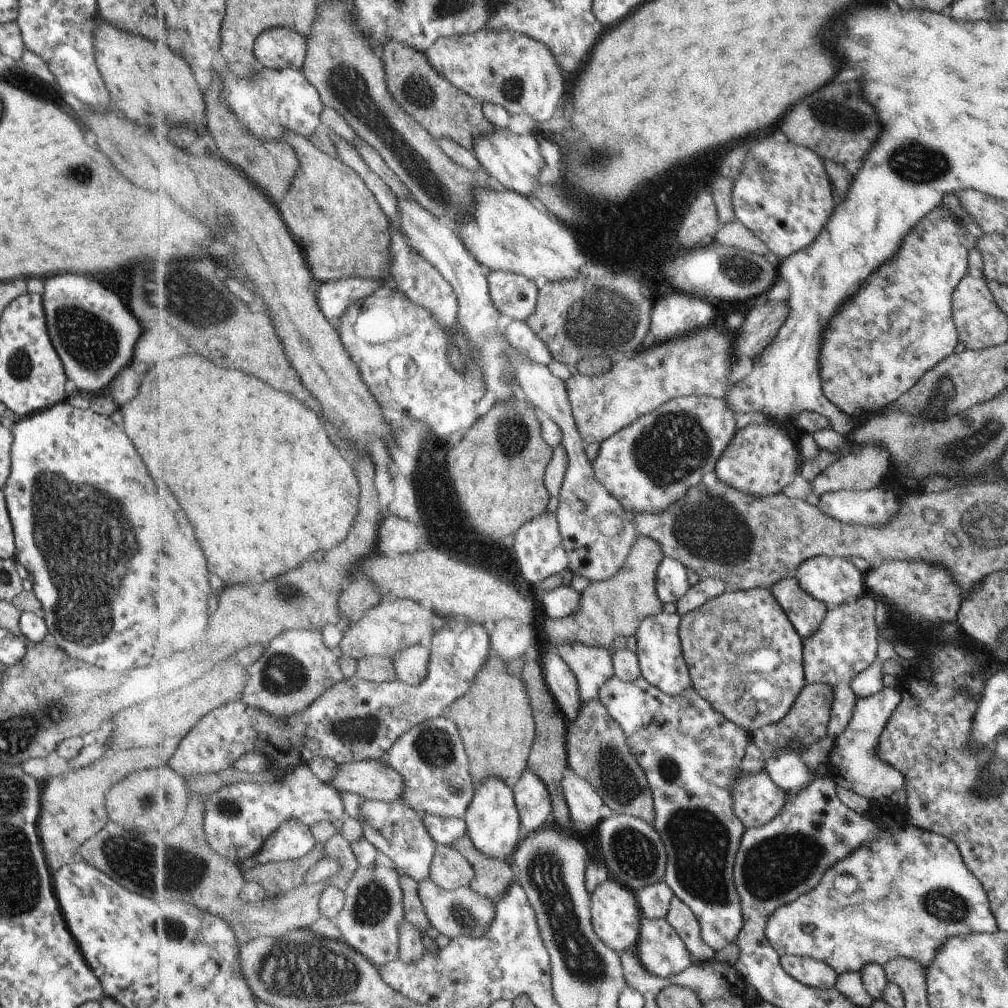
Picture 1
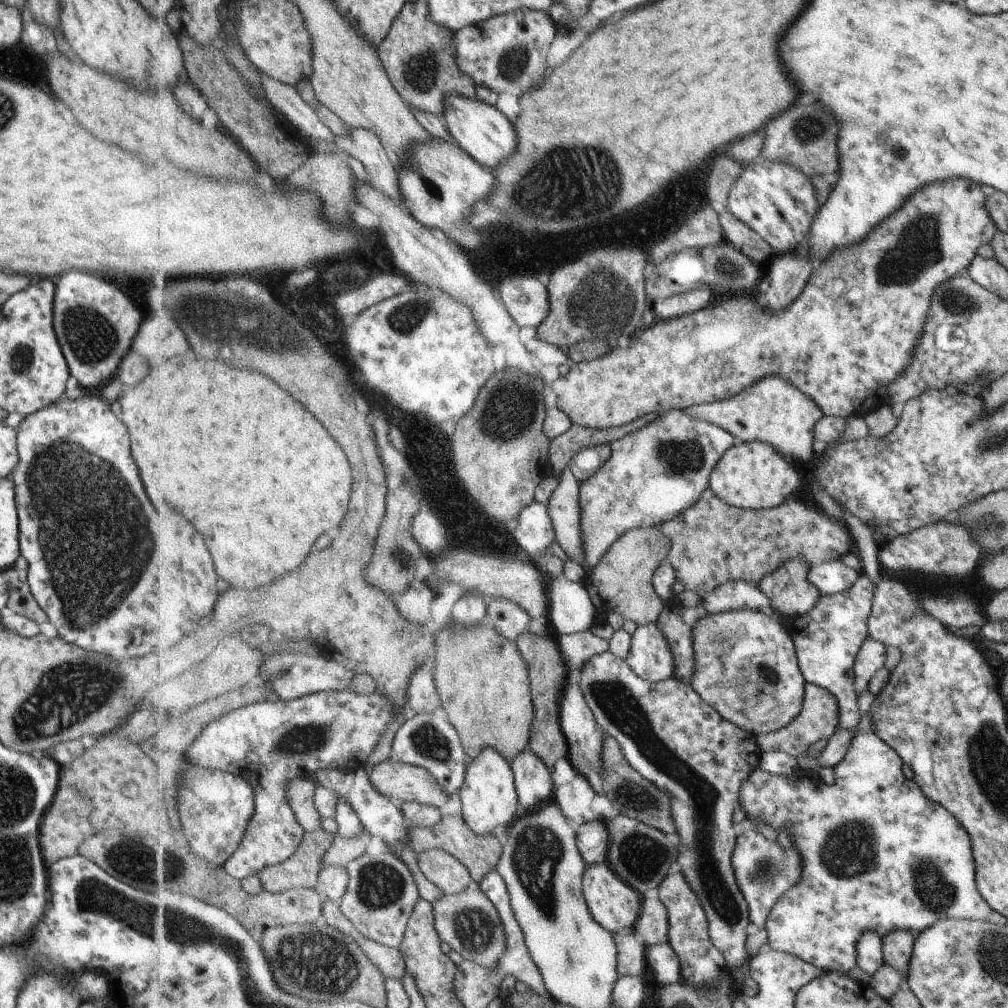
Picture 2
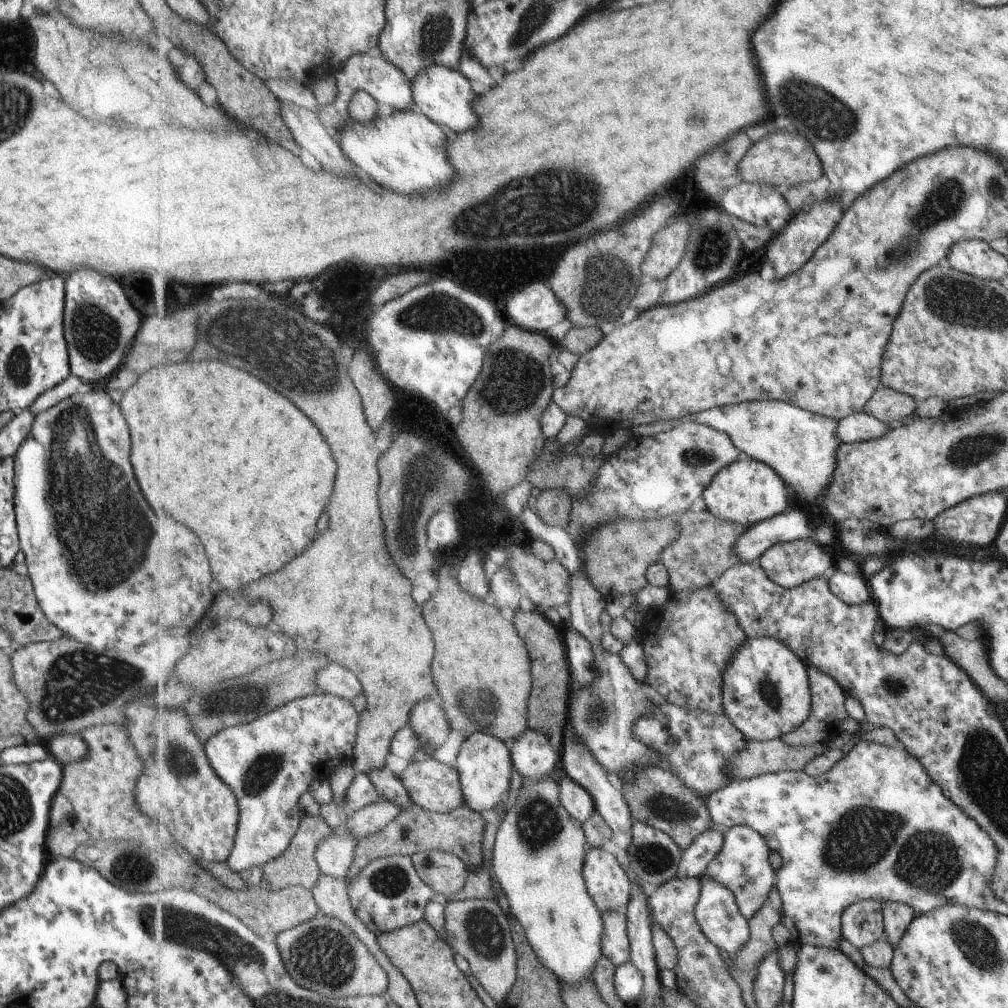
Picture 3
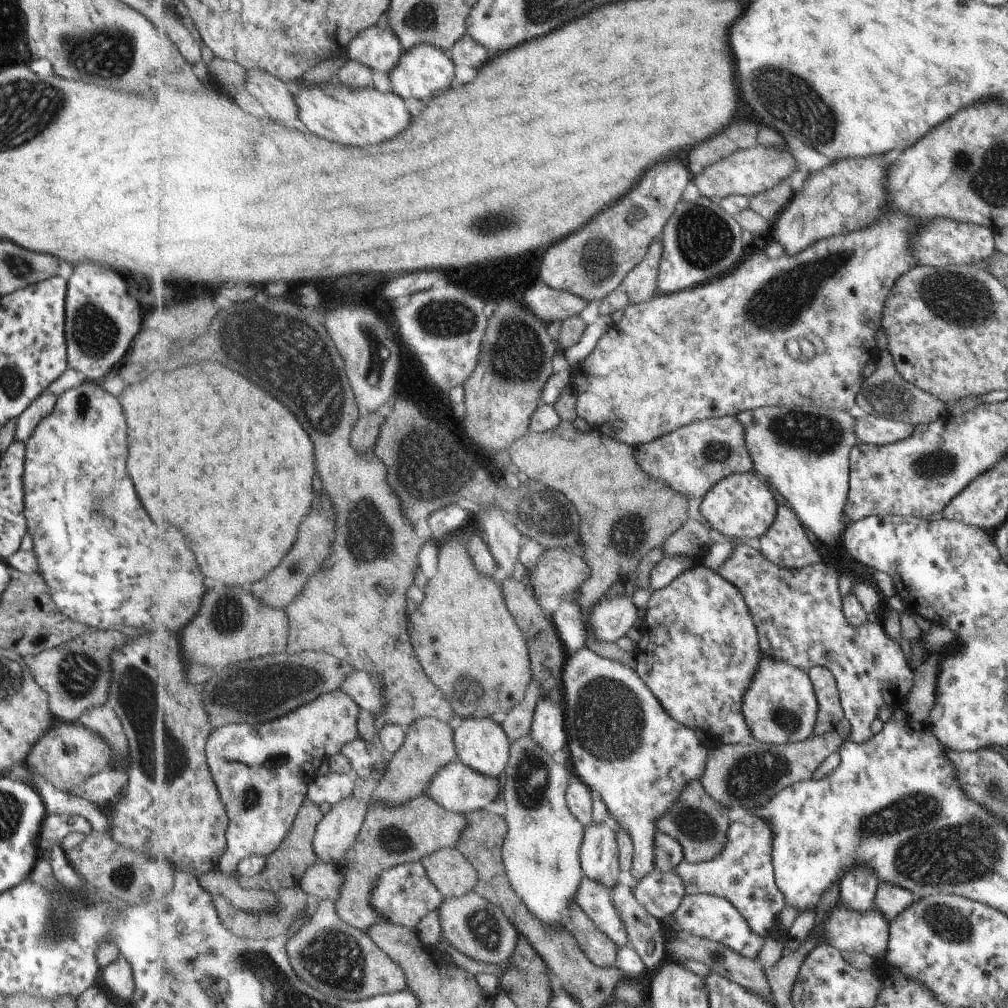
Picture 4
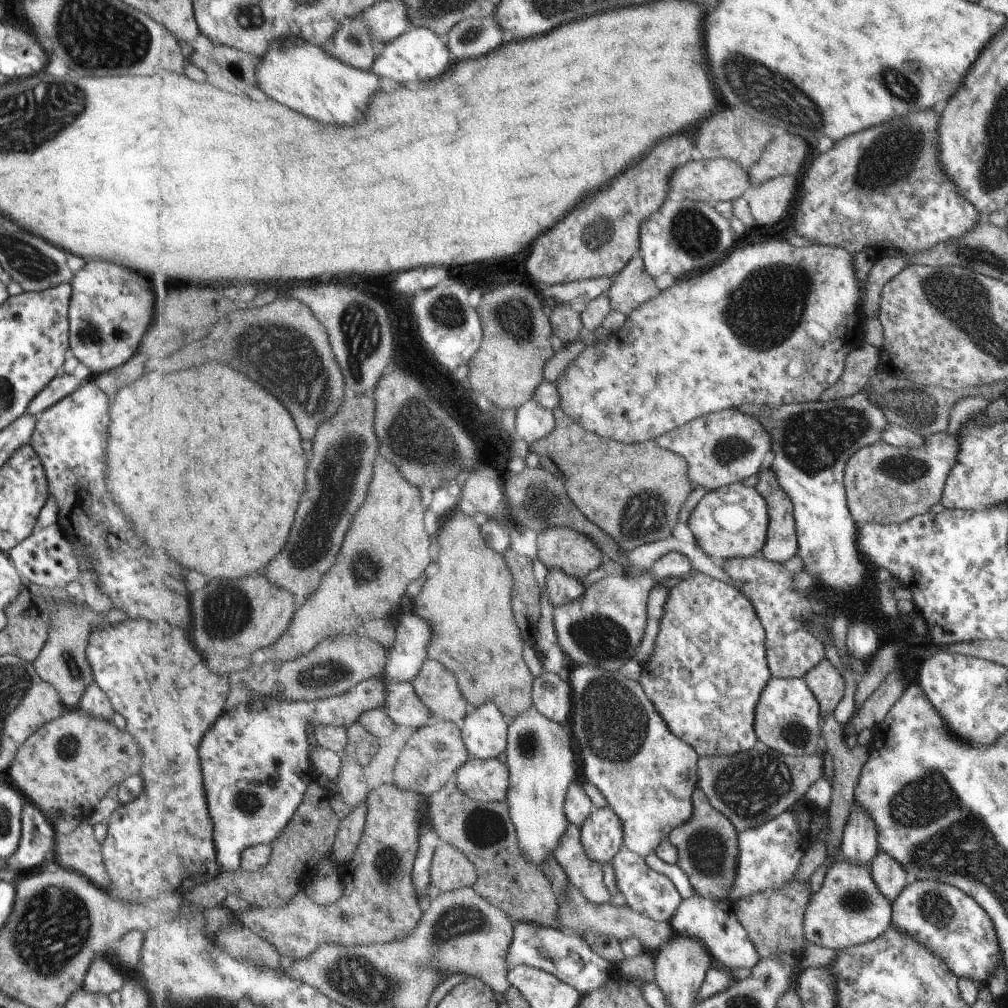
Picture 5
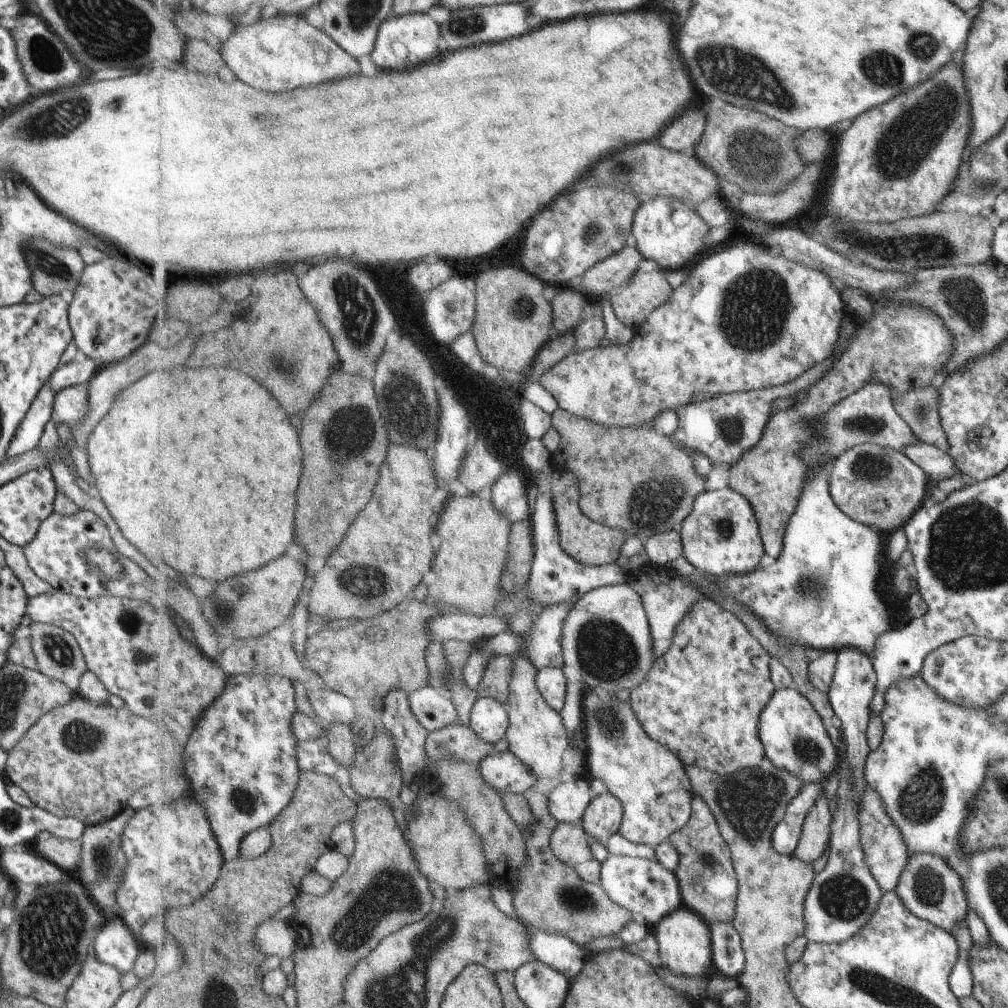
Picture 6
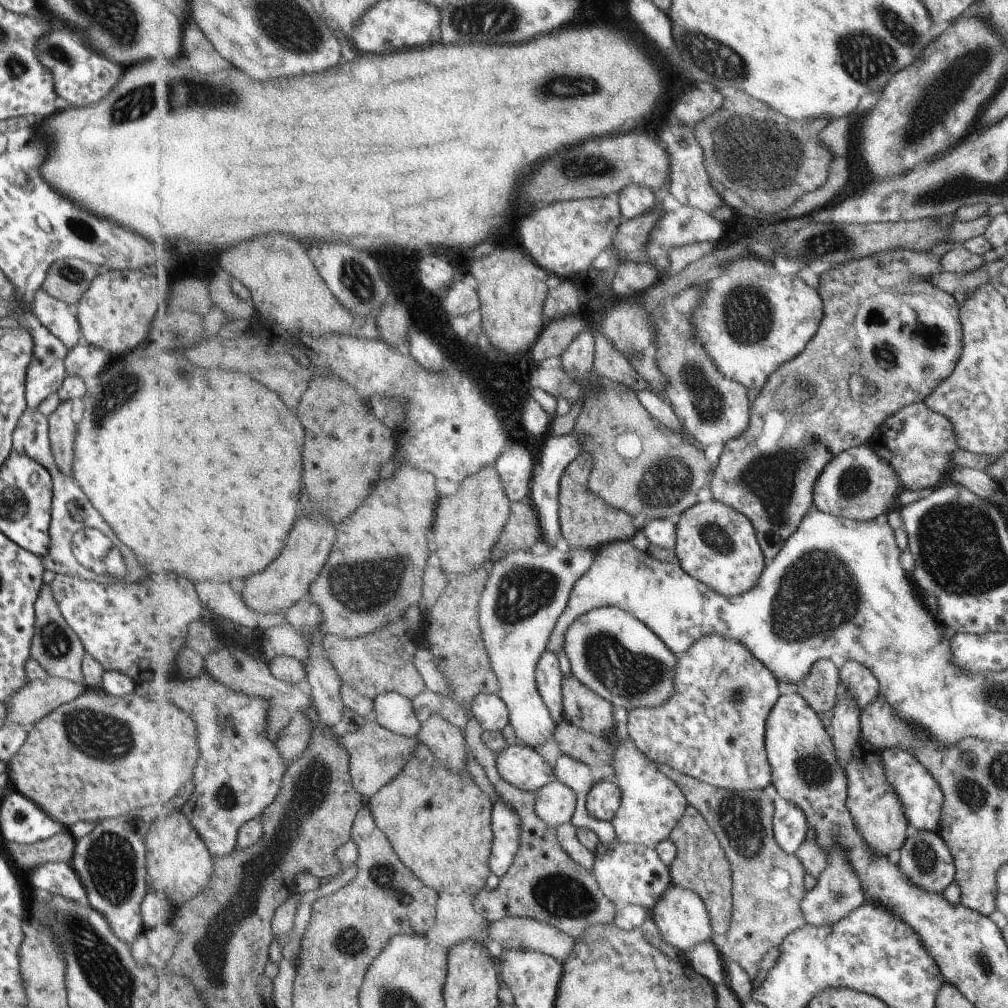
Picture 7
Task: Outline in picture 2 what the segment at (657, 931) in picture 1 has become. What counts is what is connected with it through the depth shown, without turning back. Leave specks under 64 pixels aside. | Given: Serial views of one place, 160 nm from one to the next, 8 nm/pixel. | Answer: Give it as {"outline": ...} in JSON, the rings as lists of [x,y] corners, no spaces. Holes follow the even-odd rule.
{"outline":[[[669,942],[647,946],[645,950],[645,963],[655,973],[656,986],[666,987],[681,982],[682,964]]]}

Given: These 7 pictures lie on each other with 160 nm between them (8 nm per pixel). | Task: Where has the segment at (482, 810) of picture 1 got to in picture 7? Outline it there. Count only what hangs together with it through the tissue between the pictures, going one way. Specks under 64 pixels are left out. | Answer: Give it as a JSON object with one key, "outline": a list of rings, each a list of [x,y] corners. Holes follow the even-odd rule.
{"outline":[[[478,693],[471,702],[471,710],[484,730],[503,730],[510,722],[508,706],[498,693]]]}

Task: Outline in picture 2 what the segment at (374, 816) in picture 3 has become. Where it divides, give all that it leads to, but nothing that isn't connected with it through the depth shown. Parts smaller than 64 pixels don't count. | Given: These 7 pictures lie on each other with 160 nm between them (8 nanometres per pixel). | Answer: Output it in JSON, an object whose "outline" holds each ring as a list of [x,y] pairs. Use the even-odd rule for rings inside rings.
{"outline":[[[365,828],[360,835],[349,837],[343,834],[336,834],[334,844],[330,846],[324,857],[324,868],[329,865],[348,866],[351,861],[363,856],[372,834]]]}

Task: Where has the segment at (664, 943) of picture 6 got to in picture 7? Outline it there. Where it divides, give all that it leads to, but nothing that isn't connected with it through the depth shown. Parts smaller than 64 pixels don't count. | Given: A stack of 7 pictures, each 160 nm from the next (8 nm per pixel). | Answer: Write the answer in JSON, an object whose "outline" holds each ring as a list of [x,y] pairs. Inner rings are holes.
{"outline":[[[671,885],[657,901],[650,915],[655,922],[658,922],[664,940],[670,942],[681,956],[702,942],[711,941],[711,936],[713,936],[714,926],[706,902],[699,893],[687,887]]]}

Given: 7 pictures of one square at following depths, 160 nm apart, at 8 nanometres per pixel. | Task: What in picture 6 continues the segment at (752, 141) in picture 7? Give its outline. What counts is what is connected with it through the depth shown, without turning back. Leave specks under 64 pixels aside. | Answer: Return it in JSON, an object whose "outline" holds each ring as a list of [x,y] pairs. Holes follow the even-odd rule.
{"outline":[[[727,104],[709,110],[706,132],[693,153],[723,180],[738,184],[746,192],[777,194],[787,188],[787,181],[793,182],[796,175],[803,174],[809,167],[796,145],[801,134],[805,134],[805,131],[775,122],[757,110]]]}

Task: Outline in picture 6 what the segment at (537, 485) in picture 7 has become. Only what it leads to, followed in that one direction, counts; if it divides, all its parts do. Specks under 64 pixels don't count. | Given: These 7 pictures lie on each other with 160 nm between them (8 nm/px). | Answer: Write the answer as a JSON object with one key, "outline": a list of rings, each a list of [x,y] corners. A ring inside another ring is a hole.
{"outline":[[[538,492],[535,500],[531,517],[534,528],[534,564],[526,585],[529,588],[529,596],[537,604],[546,608],[563,601],[575,604],[579,597],[583,597],[587,592],[601,586],[628,583],[626,570],[614,562],[601,566],[585,566],[577,560],[569,558],[561,545],[554,496]]]}

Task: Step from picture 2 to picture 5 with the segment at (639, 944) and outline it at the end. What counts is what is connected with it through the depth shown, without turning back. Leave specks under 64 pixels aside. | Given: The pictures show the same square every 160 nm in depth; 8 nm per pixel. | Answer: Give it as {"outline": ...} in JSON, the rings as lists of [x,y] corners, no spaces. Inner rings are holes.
{"outline":[[[571,823],[562,836],[556,859],[568,874],[568,880],[594,903],[605,904],[613,894],[605,882],[602,864],[589,858],[582,841],[582,829]]]}

